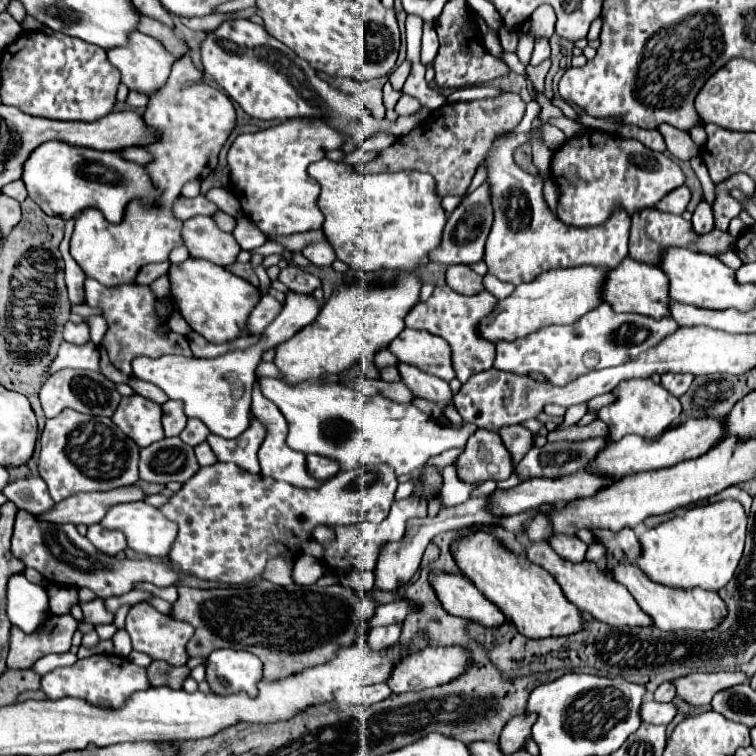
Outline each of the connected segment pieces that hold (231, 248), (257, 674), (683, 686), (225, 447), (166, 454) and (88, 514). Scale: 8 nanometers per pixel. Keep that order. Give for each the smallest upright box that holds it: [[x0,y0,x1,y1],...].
[[181,215,241,267],[207,649,261,695],[673,671,749,705],[207,419,265,473],[139,437,201,483],[35,485,149,525]]

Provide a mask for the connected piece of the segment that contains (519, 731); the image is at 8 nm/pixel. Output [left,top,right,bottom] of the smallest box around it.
[499,713,537,755]

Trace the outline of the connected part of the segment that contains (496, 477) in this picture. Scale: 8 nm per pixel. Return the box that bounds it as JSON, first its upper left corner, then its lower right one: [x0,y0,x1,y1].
[455,429,513,483]

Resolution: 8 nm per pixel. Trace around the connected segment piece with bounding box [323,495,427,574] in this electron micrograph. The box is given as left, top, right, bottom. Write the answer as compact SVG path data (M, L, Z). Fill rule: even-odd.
M411 495L407 499L395 501L390 509L389 517L379 523L379 525L371 525L371 523L361 523L361 525L351 525L351 527L331 527L335 533L333 541L327 541L323 545L323 563L331 569L339 569L341 574L347 574L352 571L373 571L377 565L377 559L381 555L381 549L385 543L389 541L399 541L405 535L405 525L409 519L413 517L427 517L427 499L423 499L421 495ZM344 559L349 559L351 568L337 568L337 565L343 565Z

